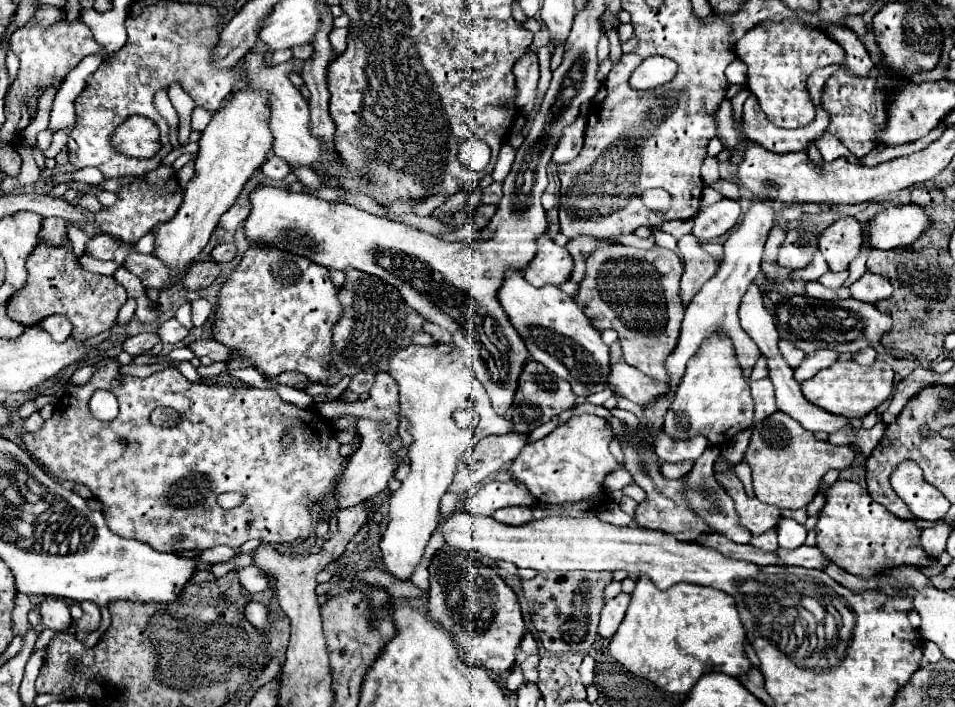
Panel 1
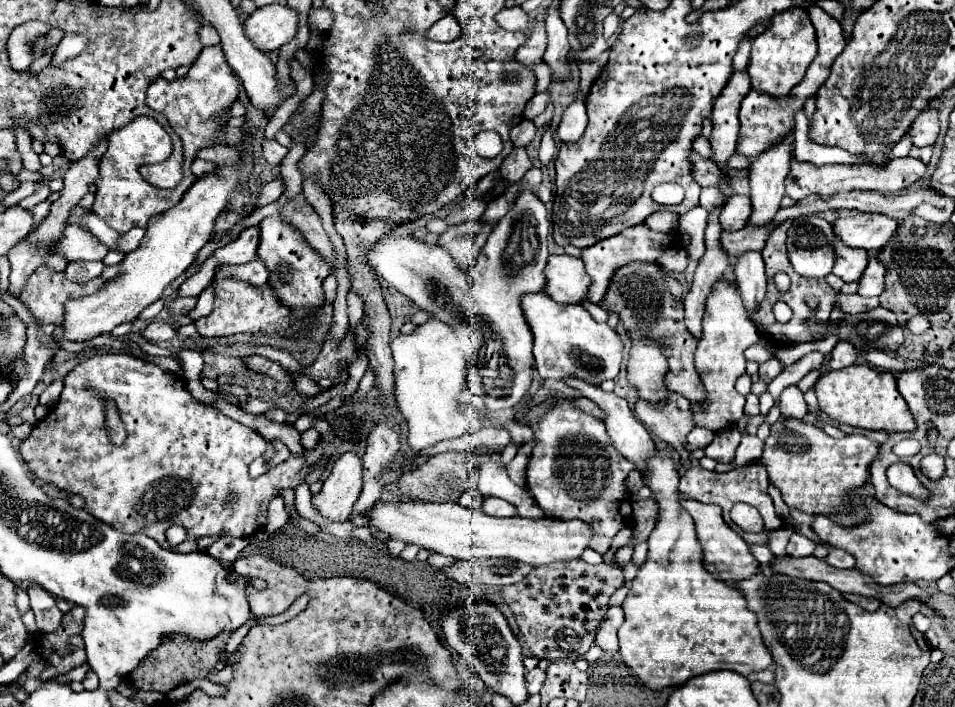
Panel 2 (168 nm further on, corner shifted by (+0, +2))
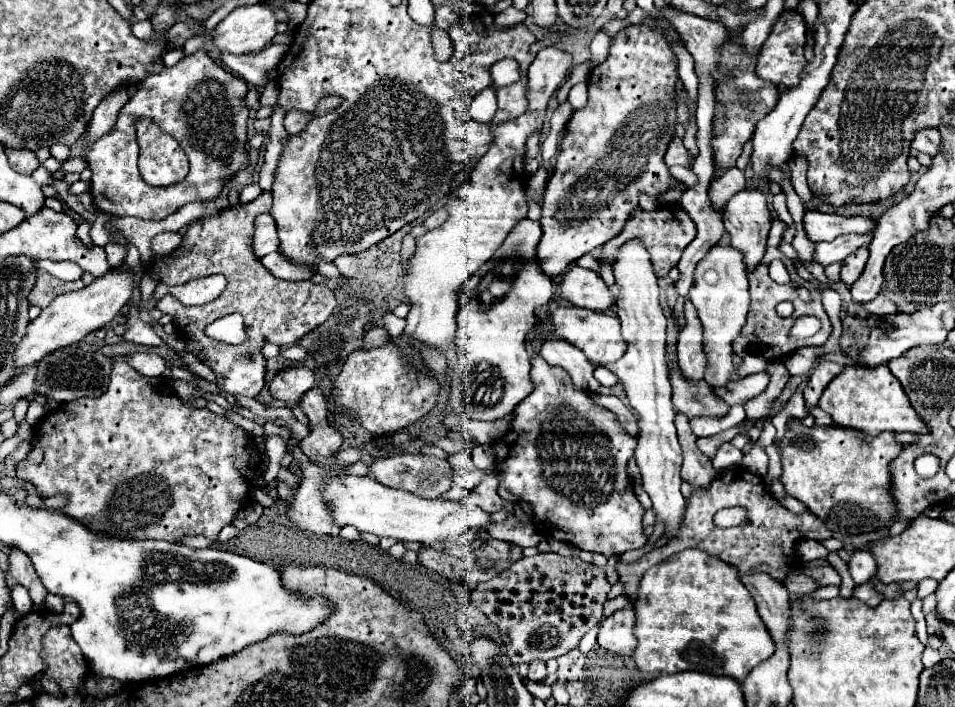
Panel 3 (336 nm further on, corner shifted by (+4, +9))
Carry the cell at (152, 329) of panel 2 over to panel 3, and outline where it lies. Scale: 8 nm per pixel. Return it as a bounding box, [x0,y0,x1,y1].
[122,318,162,346]

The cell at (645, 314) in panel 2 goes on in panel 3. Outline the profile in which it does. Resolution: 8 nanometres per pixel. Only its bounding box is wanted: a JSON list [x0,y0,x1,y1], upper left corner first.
[670,354,728,418]

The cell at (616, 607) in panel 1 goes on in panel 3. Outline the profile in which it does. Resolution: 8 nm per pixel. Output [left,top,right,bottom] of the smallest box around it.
[598,606,636,656]

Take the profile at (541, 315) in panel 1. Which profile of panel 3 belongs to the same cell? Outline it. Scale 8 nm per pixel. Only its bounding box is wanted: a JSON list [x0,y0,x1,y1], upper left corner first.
[540,308,628,364]

